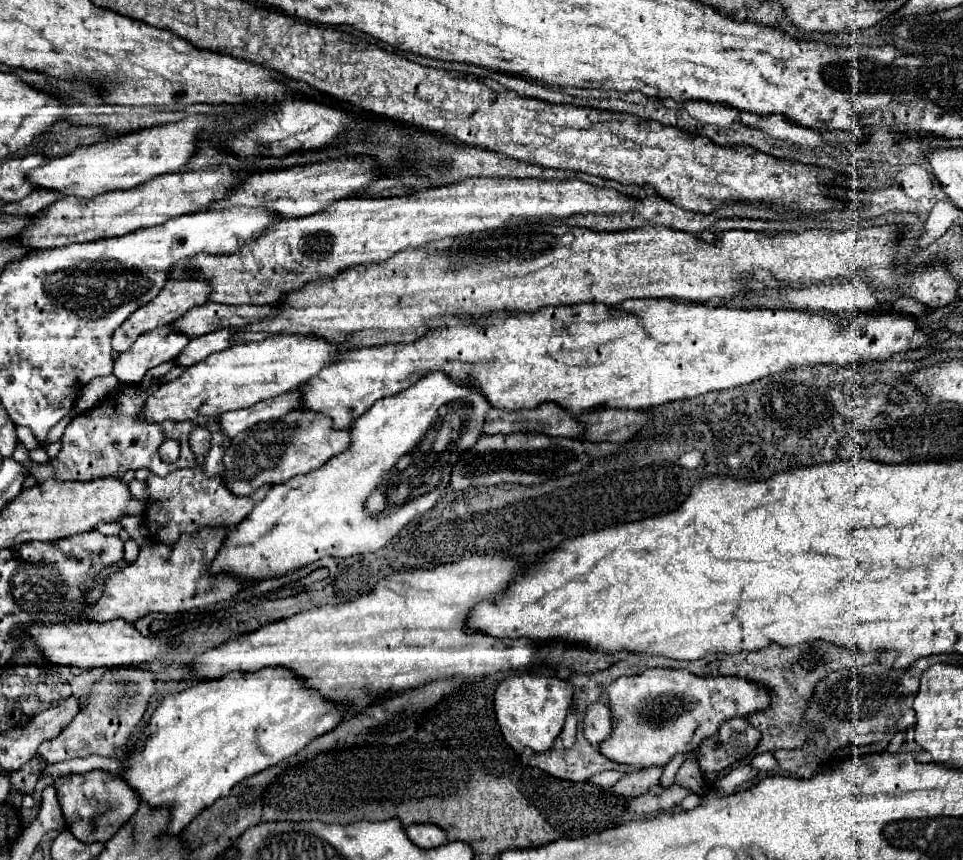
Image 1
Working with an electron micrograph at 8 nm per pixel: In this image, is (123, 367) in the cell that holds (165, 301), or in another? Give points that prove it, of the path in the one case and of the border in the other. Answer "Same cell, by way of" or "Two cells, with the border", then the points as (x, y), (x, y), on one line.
Two cells, with the border (120, 353), (129, 350), (130, 346), (133, 346), (134, 342), (142, 334), (158, 326), (170, 325)

